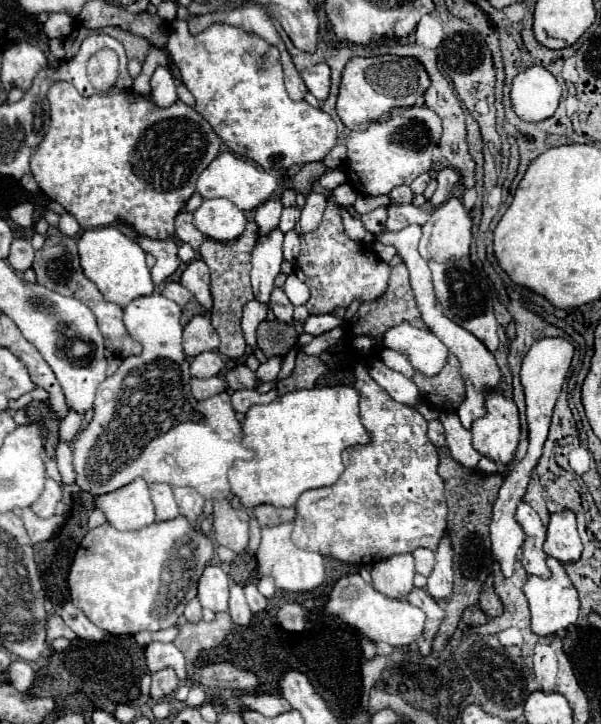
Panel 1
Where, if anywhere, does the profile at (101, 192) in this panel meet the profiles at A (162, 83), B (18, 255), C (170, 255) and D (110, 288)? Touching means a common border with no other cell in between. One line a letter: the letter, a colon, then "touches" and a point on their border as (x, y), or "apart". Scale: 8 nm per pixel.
A: touches (160, 106)
B: apart
C: touches (155, 238)
D: touches (99, 226)

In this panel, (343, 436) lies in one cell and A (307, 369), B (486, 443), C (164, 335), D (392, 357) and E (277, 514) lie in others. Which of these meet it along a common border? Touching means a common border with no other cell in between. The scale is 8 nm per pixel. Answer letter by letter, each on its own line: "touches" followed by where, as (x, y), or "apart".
A: touches (288, 392)
B: apart
C: touches (240, 460)
D: apart
E: touches (272, 505)

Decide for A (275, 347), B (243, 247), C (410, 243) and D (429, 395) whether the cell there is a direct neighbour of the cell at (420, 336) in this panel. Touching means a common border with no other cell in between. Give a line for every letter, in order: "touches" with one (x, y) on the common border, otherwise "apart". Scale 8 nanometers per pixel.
A: apart
B: apart
C: touches (439, 339)
D: touches (435, 373)

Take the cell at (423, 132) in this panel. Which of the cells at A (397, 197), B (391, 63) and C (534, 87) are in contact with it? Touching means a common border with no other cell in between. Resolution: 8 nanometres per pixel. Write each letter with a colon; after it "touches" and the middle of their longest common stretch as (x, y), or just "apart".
A: touches (398, 185)
B: touches (385, 119)
C: apart

